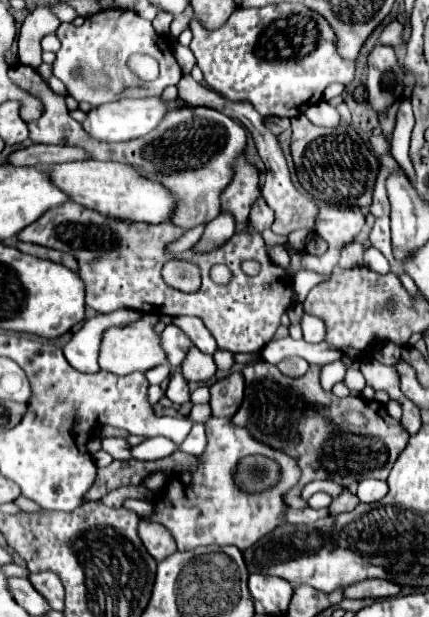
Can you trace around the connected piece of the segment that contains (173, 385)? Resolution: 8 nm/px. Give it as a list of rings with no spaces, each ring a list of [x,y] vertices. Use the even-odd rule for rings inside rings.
[[[179,370],[173,372],[171,380],[169,380],[169,388],[167,388],[167,398],[173,404],[183,404],[189,400],[189,388],[187,388],[187,380],[183,378],[183,374]]]

